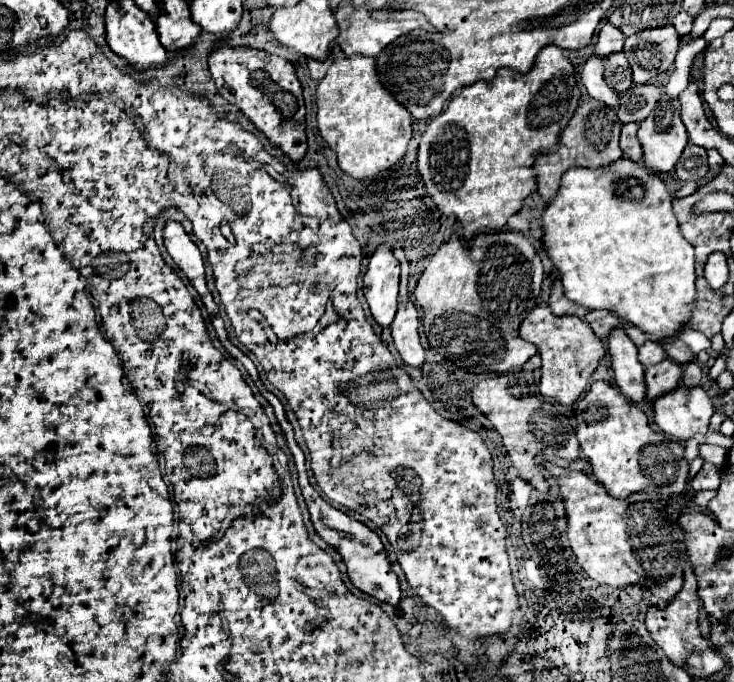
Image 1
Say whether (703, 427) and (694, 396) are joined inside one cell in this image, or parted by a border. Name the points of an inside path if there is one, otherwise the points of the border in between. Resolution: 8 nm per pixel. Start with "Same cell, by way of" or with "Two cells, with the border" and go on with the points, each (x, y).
Same cell, by way of (705, 421)

